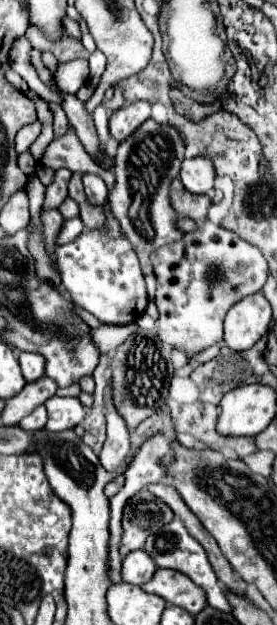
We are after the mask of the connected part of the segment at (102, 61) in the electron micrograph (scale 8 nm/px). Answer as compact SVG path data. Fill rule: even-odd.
M96 50L90 54L88 60L90 60L90 82L96 86L100 82L104 68L106 68L106 56L100 50Z

